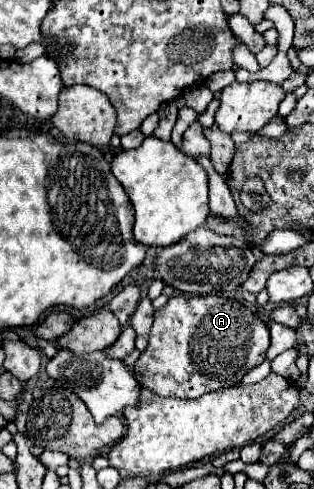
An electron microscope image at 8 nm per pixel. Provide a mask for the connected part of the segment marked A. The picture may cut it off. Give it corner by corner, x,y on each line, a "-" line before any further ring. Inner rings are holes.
207,294
207,296
173,296
163,308
155,312
149,334
149,346
135,362
135,374
143,388
155,390
161,396
199,398
207,392
229,388
241,382
243,374
265,360
269,348
269,328
247,306
233,298

